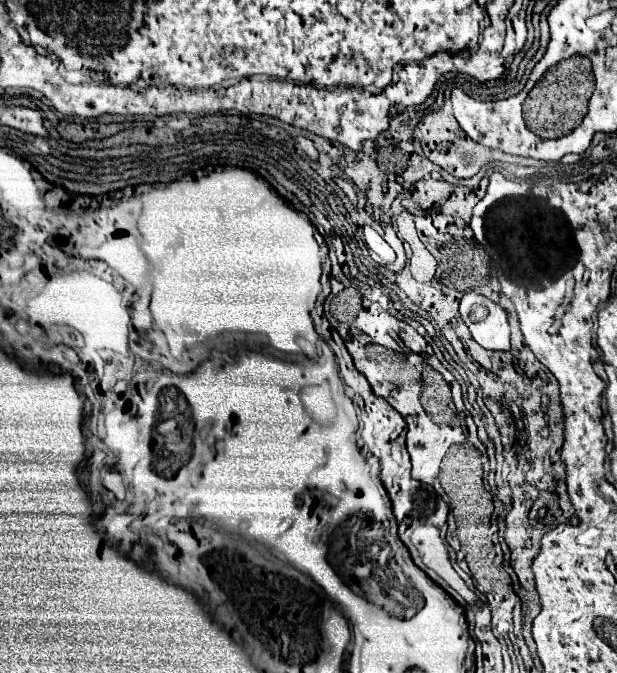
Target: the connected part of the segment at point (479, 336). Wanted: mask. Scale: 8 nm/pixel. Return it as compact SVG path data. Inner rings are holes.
M466 292L460 300L460 318L464 324L470 328L472 338L486 350L508 350L510 348L510 326L508 326L508 316L506 312L492 302L488 296L480 292Z

